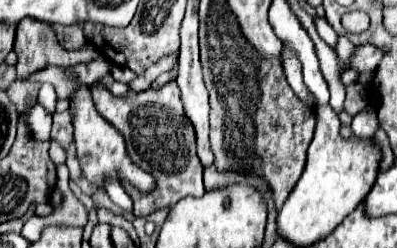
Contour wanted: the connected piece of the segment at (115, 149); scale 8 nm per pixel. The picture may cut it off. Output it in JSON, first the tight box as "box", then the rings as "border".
{"box":[70,87,154,193],"border":[[[78,87],[74,97],[70,97],[70,111],[74,115],[74,143],[76,143],[76,151],[78,151],[78,159],[80,159],[80,167],[84,171],[84,175],[96,183],[100,189],[104,187],[102,181],[106,177],[114,177],[118,181],[128,179],[134,187],[138,187],[138,191],[142,193],[150,193],[154,189],[154,179],[150,177],[150,173],[138,169],[130,157],[126,157],[126,149],[124,149],[124,141],[122,137],[118,137],[116,129],[110,129],[110,125],[106,125],[106,121],[102,121],[102,117],[98,117],[98,111],[94,109],[92,103],[92,95],[90,89],[82,89]]]}

